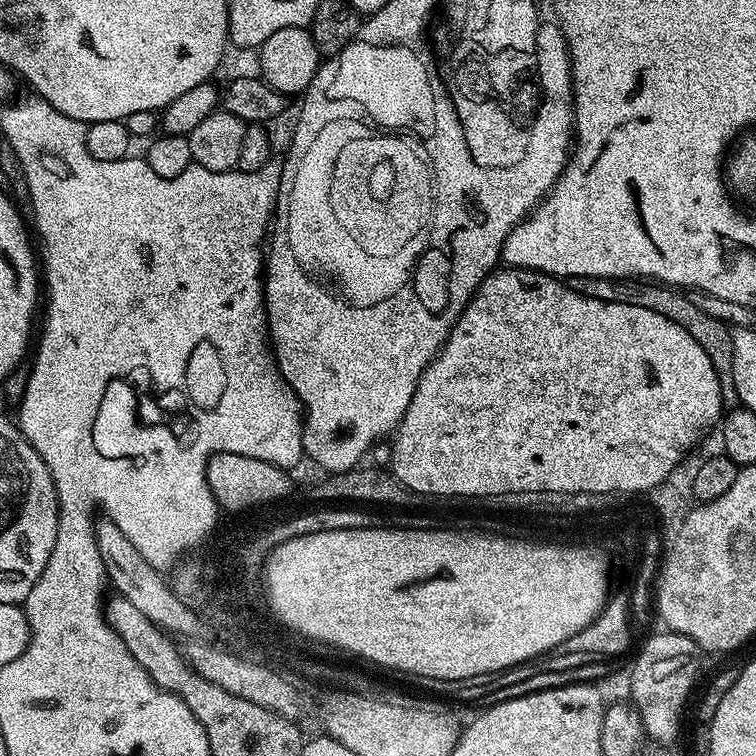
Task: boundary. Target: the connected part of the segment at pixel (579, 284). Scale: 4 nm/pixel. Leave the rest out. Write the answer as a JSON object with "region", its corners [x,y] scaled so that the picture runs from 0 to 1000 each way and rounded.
{"region":[[[754,365],[749,374],[765,389],[791,394],[796,399],[823,399],[823,405],[851,405],[853,410],[865,410],[865,415],[876,415],[876,421],[886,421],[896,431],[902,431],[929,463],[939,474],[944,489],[950,495],[952,520],[959,541],[967,542],[979,534],[976,516],[971,516],[971,458],[968,456],[968,434],[962,427],[939,421],[930,410],[923,410],[906,388],[872,373],[853,373],[845,368],[840,370],[808,370],[807,368],[786,368],[784,365]]]}

